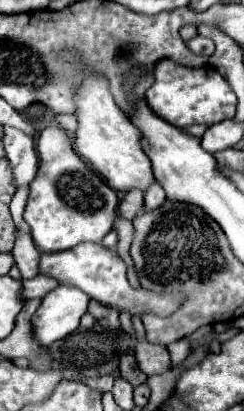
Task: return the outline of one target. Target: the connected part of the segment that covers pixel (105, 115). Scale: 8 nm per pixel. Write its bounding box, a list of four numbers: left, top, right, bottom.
[76,75,154,193]

